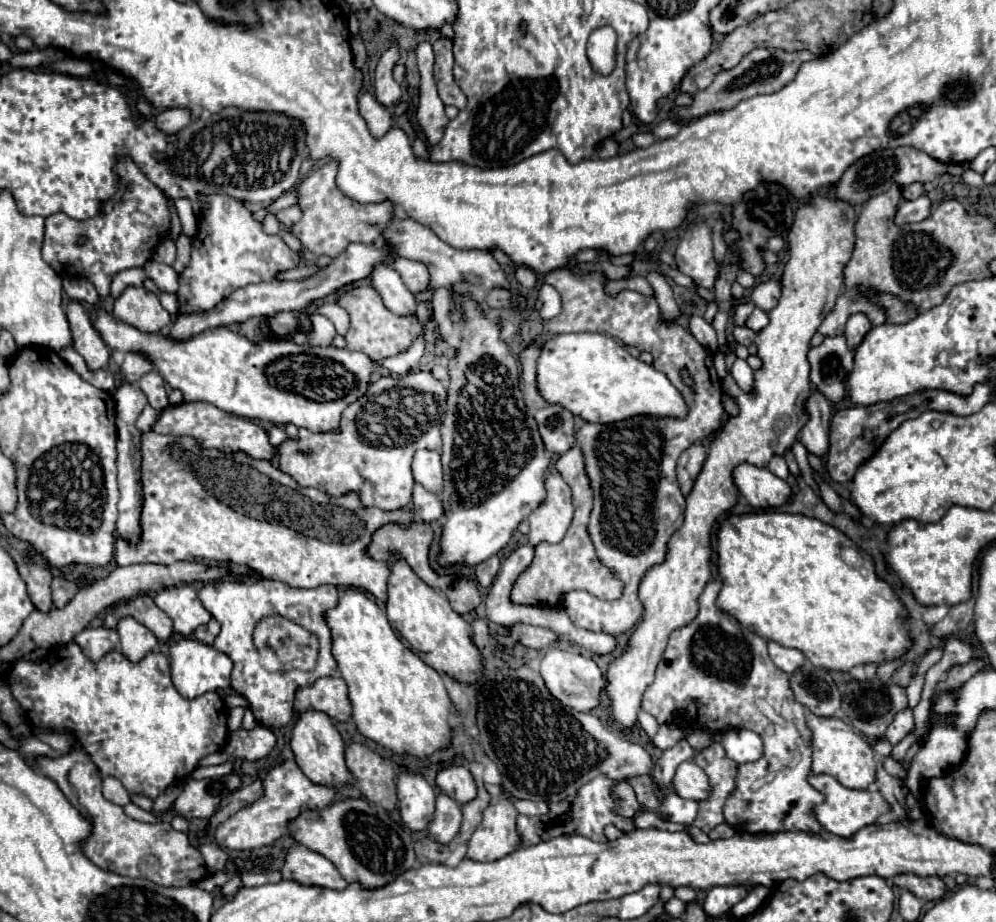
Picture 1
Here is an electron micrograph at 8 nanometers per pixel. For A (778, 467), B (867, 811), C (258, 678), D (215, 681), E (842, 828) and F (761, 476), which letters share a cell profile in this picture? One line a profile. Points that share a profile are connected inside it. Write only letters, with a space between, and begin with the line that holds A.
A
B E
C
D
F

